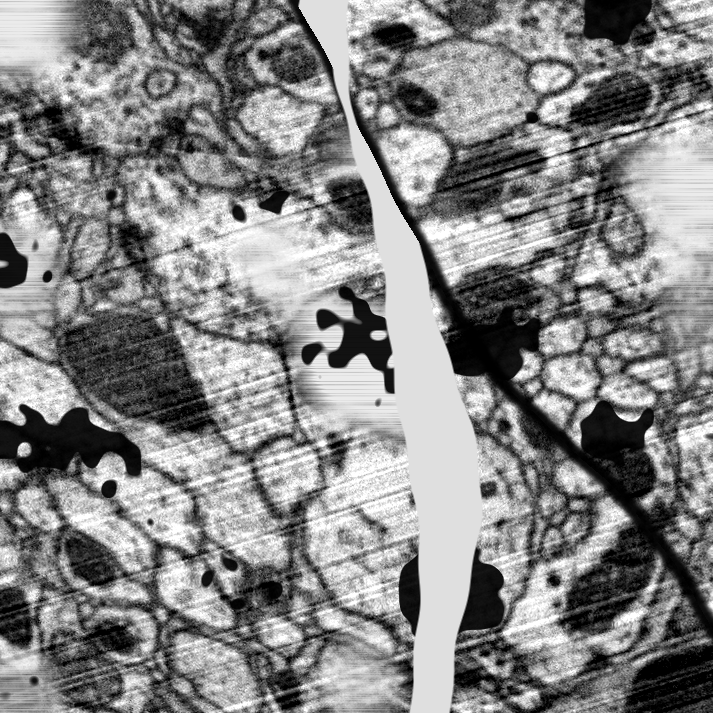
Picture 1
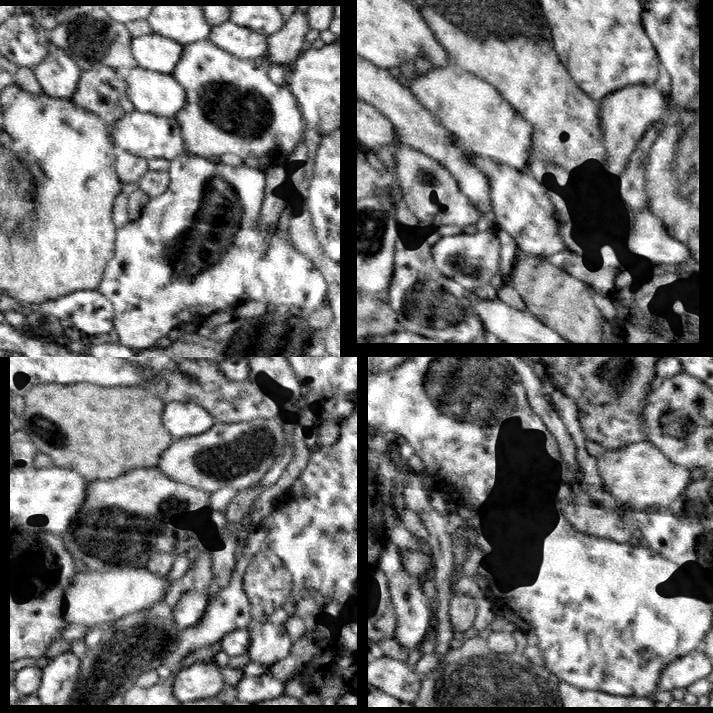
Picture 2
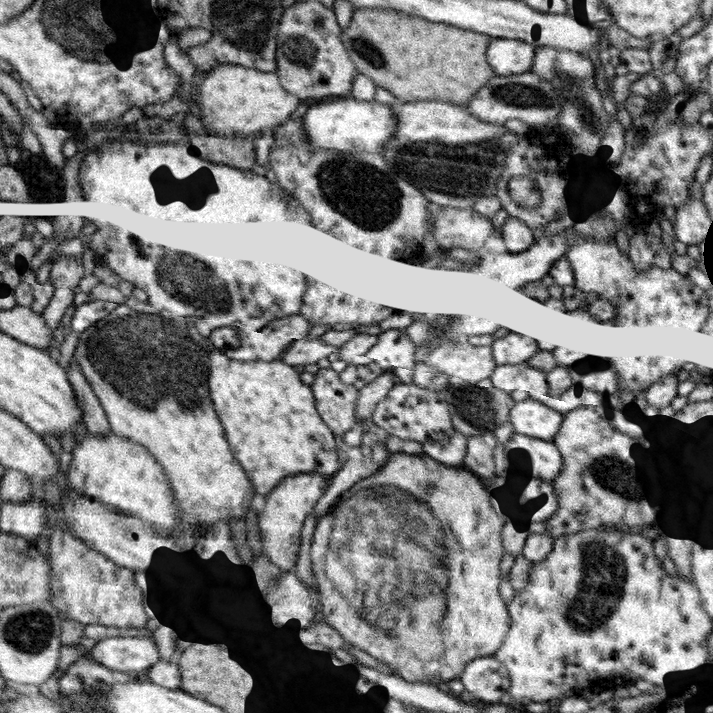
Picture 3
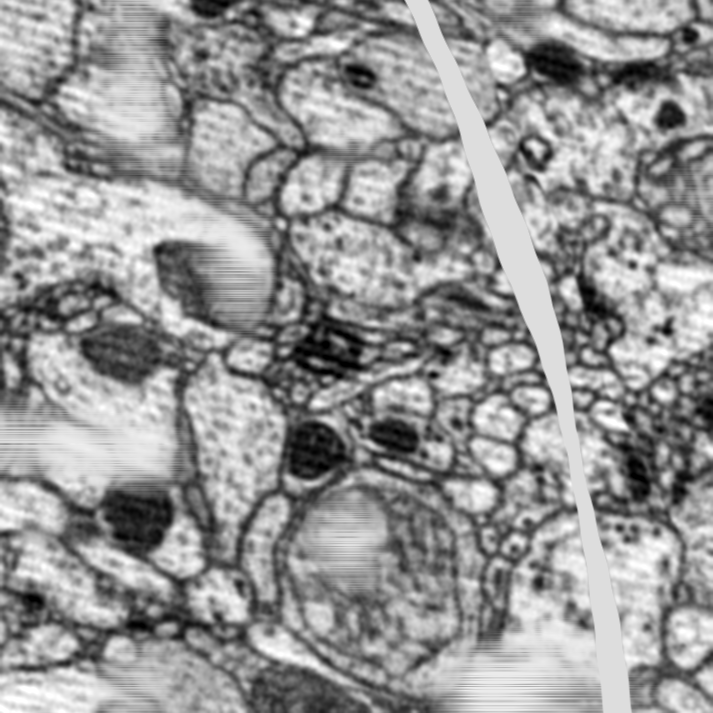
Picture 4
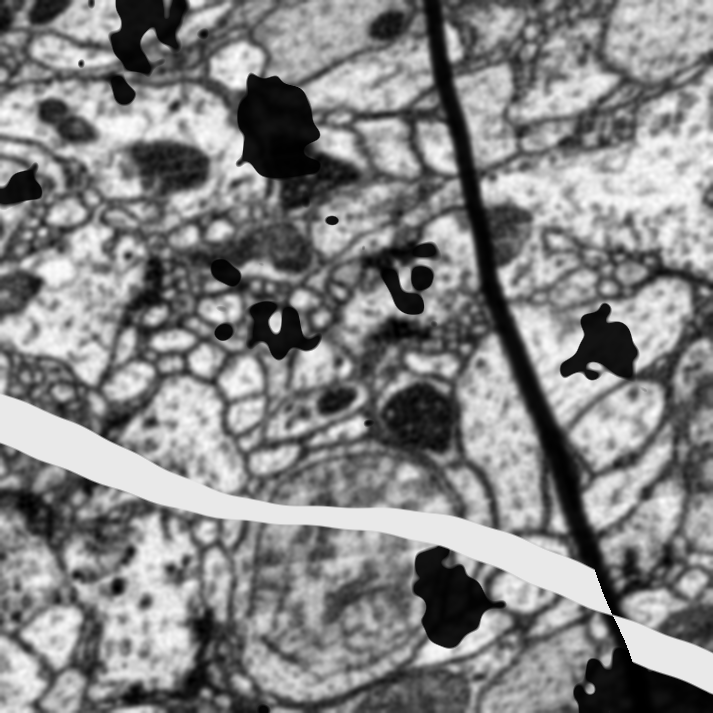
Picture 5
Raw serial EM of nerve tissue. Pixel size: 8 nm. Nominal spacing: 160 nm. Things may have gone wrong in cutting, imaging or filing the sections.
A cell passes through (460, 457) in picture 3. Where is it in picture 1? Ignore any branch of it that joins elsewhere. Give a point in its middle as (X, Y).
(474, 395)

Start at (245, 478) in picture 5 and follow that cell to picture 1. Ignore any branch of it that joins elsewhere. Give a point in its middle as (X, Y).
(620, 470)

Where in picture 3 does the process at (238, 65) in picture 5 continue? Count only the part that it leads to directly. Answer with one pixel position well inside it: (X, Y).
(507, 57)

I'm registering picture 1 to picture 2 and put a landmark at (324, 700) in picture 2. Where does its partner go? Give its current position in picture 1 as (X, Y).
(677, 356)

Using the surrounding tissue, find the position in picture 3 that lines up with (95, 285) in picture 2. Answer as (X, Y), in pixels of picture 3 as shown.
(484, 654)

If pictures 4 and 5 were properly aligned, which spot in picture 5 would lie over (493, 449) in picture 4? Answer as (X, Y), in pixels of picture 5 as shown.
(234, 413)

